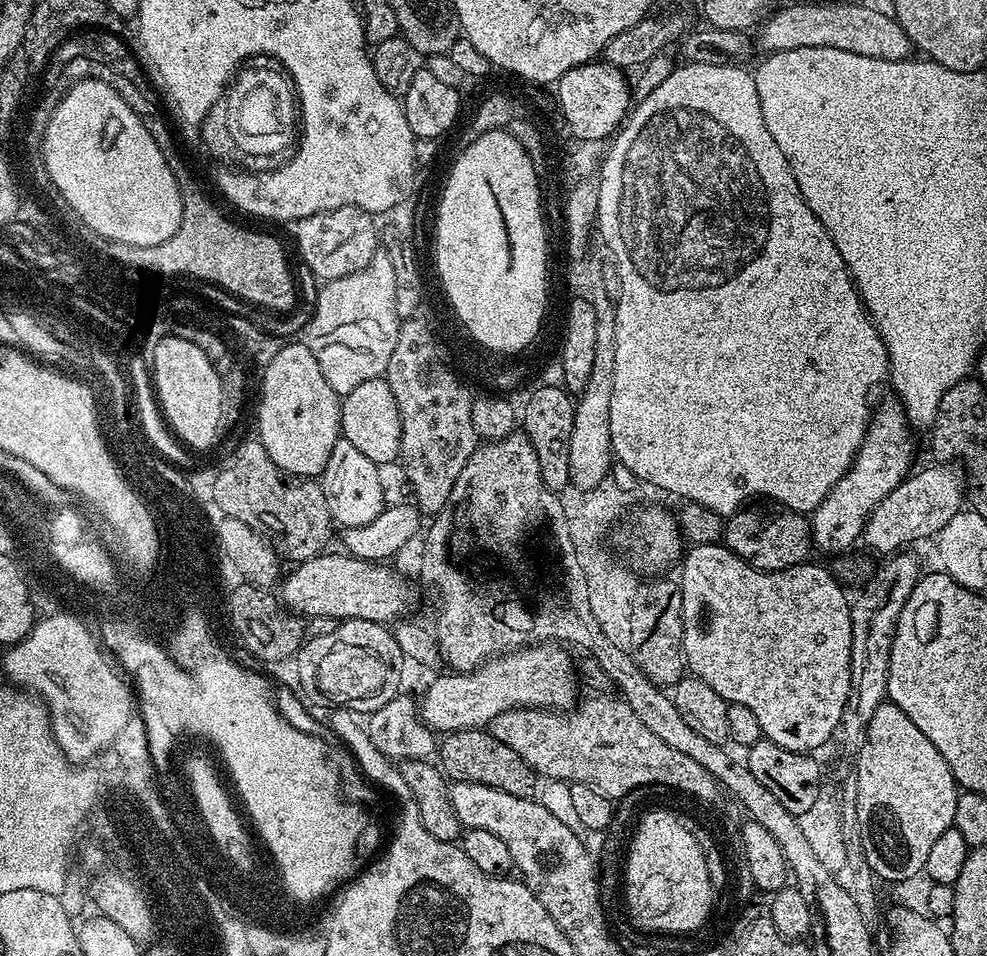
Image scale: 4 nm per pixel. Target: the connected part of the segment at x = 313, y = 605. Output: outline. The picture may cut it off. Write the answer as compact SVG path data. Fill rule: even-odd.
M325 551L309 560L301 560L288 577L283 577L279 585L279 599L289 612L301 617L326 614L326 618L335 620L365 620L375 624L387 625L405 615L408 603L412 600L412 592L408 584L396 572L388 569L384 562L360 560L343 551Z

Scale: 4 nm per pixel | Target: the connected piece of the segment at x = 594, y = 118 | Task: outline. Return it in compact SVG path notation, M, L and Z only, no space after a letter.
M589 62L570 70L558 81L554 96L574 135L580 139L604 139L623 125L633 103L624 76L627 75L612 64Z

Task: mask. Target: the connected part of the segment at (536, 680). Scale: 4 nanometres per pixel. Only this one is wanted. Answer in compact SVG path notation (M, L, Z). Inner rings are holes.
M536 642L531 645L533 648L520 648L517 647L515 650L509 650L501 655L493 656L484 661L480 667L475 668L467 674L447 674L448 676L440 676L428 689L424 692L424 697L419 697L418 700L418 711L420 719L437 734L447 734L449 732L461 732L467 728L484 728L485 726L491 725L492 720L502 714L506 710L511 708L545 708L547 710L567 710L577 703L578 695L576 696L576 676L578 680L578 668L576 672L576 664L563 652L561 645L556 642Z

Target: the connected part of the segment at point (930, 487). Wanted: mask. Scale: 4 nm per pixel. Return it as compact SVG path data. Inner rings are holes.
M936 462L931 466L933 468L924 468L921 472L913 471L907 480L894 486L894 490L890 490L890 494L886 494L886 498L882 498L878 506L874 506L874 510L868 515L868 521L864 524L862 544L876 552L888 552L884 554L899 553L911 540L924 540L927 536L936 538L950 518L965 507L966 477L963 471L948 462Z

